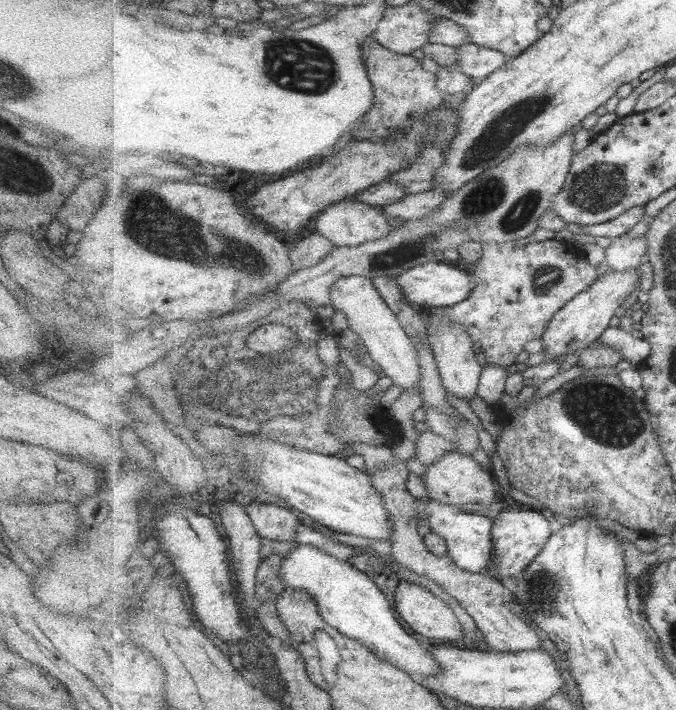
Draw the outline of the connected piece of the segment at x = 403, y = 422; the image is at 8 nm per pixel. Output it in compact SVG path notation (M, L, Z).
M415 387L404 390L401 396L393 402L393 405L387 409L392 418L400 425L403 437L412 441L415 447L422 433L418 433L415 428L413 414L423 406L422 392Z

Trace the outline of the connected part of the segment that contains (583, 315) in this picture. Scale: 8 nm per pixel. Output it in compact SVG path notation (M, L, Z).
M610 269L607 274L600 276L589 290L577 294L577 297L569 301L564 309L553 317L552 322L549 322L547 333L543 338L545 361L561 361L566 354L579 353L591 347L607 330L609 322L618 314L617 311L627 298L640 290L639 280L641 280L639 269L631 269L629 272L613 272Z

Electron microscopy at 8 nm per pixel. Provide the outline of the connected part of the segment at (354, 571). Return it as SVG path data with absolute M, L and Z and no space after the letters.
M299 545L285 557L280 575L286 588L309 591L317 599L322 617L331 626L369 648L380 659L407 671L418 683L442 669L429 649L431 645L419 642L401 626L387 595L377 588L371 572L361 568L360 563L341 560L313 545Z

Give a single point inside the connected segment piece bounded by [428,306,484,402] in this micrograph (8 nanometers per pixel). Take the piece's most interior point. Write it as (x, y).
(455, 356)

